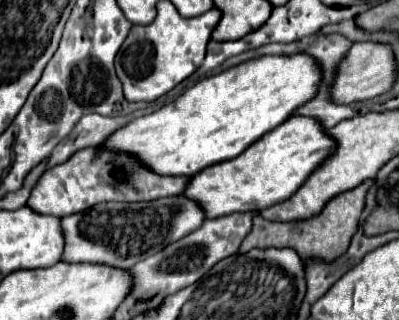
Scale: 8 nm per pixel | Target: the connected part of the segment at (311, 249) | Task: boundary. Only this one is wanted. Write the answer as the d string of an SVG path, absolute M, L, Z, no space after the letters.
M365 180L363 184L351 188L343 194L337 194L313 218L305 218L305 220L297 220L297 222L271 222L271 220L265 220L257 214L253 218L253 230L243 240L239 252L245 254L251 248L269 248L269 246L285 248L285 246L289 246L289 248L295 248L303 260L307 256L315 256L315 258L323 258L323 260L339 258L349 248L351 238L359 228L359 218L365 208L365 196L373 184L375 184L375 180Z

